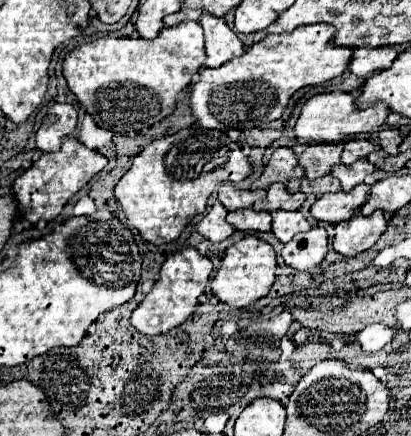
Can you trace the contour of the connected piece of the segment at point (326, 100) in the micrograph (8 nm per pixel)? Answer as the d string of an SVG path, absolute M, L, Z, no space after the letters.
M328 92L328 94L316 94L308 98L302 106L302 112L294 126L294 136L300 144L312 144L312 142L344 142L350 136L362 134L362 132L374 132L390 114L386 104L374 104L366 110L358 110L354 106L354 96L350 92Z

